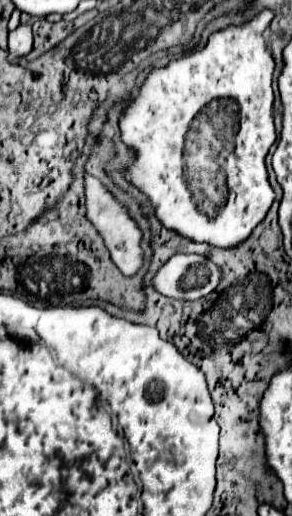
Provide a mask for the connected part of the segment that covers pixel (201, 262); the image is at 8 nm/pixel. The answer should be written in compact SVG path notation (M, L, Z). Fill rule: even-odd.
M175 254L153 278L157 292L179 300L199 300L211 294L219 282L221 268L199 254Z

